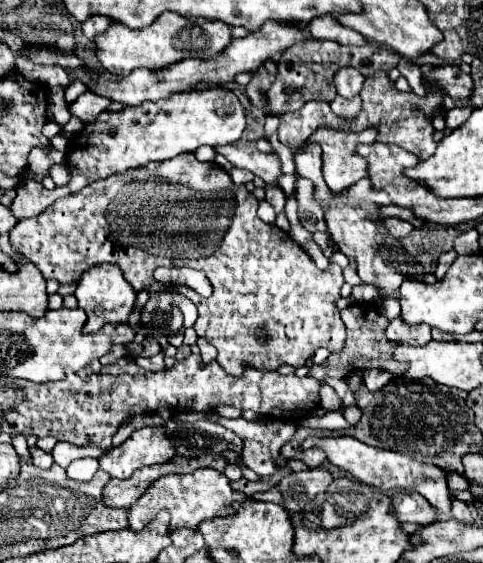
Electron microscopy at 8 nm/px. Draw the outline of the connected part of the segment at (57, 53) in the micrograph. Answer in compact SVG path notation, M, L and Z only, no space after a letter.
M264 22L264 26L260 30L250 32L244 38L234 38L220 54L212 56L210 60L186 58L184 62L176 62L176 66L166 66L166 68L160 68L160 70L140 68L140 70L134 70L128 76L116 76L116 74L110 74L110 72L96 74L96 72L86 68L86 64L78 58L76 52L62 52L54 44L24 44L22 46L22 56L32 60L34 64L60 66L62 70L72 74L76 80L84 82L88 86L88 90L92 90L96 94L102 94L102 96L110 96L112 100L128 104L128 106L138 106L144 100L168 98L170 94L184 92L184 90L188 90L192 86L204 86L204 84L212 86L212 84L232 82L234 76L240 74L240 72L252 72L252 70L260 68L270 58L278 60L280 54L288 46L294 46L296 42L302 42L304 38L312 38L310 30L296 30L296 26L282 26L280 22Z

